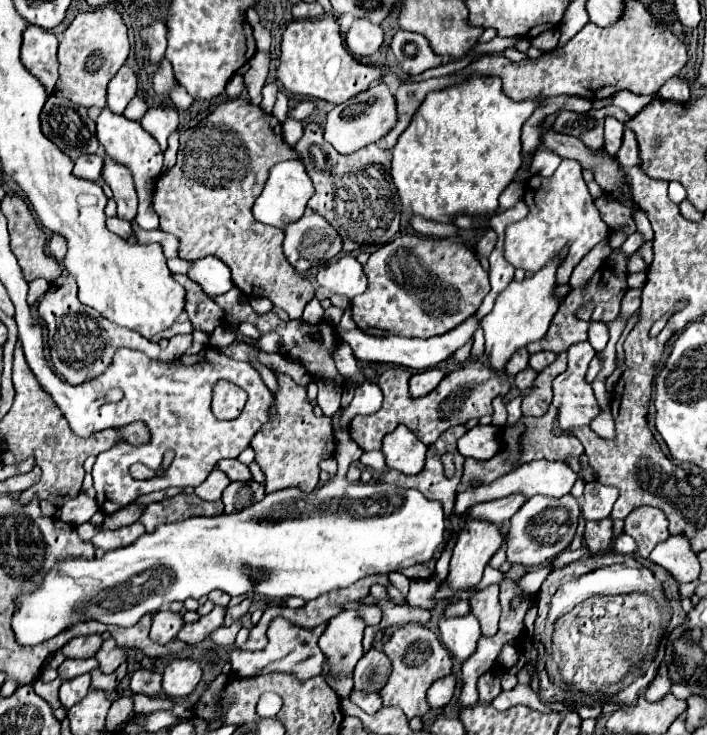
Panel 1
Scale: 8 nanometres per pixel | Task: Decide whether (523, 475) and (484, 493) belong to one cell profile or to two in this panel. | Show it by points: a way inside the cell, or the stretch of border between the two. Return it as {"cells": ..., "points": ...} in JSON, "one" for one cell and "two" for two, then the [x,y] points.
{"cells":"one","points":[[503,489]]}

